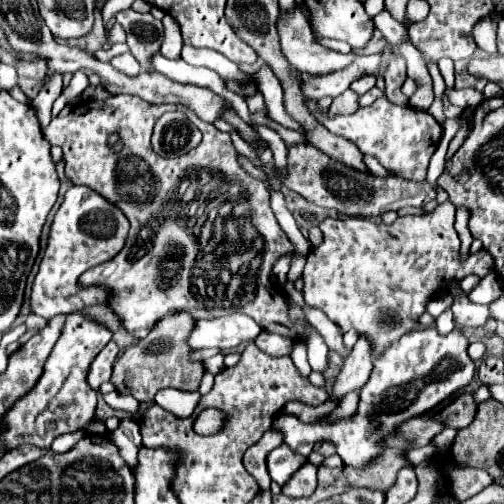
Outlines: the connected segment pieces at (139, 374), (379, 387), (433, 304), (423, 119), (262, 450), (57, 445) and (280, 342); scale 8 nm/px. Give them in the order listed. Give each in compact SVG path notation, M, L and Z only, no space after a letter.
M187 312L165 316L159 324L151 328L151 332L143 340L125 348L123 354L117 358L113 366L113 376L111 376L115 390L119 394L131 394L139 402L153 402L153 396L161 388L177 388L177 390L195 392L205 374L205 366L203 362L193 362L189 356L193 350L187 344L187 338L193 332L193 328L195 328L195 320Z
M435 328L407 332L373 358L373 370L367 384L359 392L361 400L355 416L343 418L333 426L323 426L305 424L297 416L281 412L275 416L271 428L283 436L283 442L292 450L306 458L313 451L317 440L329 440L335 444L337 454L345 464L361 468L385 450L377 444L377 440L385 432L393 430L395 422L431 412L437 404L473 380L475 364L467 354L467 346L469 342L459 328L451 330L447 336L441 336Z
M445 296L443 298L431 300L427 304L426 311L436 319L445 310L450 309L452 305L453 305L453 300L450 300L450 296Z
M379 98L371 106L359 108L355 114L335 114L329 116L327 110L319 110L315 100L305 100L307 110L315 116L319 124L323 124L329 132L339 134L351 142L365 154L373 156L381 162L383 168L393 172L395 176L411 182L421 182L427 176L427 166L431 154L437 150L443 128L441 124L425 110L413 108L413 106L395 106L389 104L389 100Z
M273 430L265 432L265 436L251 446L251 450L247 452L247 468L249 468L249 474L253 474L259 482L259 488L261 490L269 490L269 484L271 484L271 478L267 474L267 466L265 466L265 456L277 448L281 444L281 438L275 436Z
M79 430L79 432L69 432L69 434L61 434L61 436L53 442L51 450L53 450L55 454L69 452L69 448L73 448L73 444L75 444L75 442L79 442L79 438L83 438L83 436L85 436L85 432L83 432L83 430Z
M261 332L259 338L255 340L257 348L263 350L265 354L273 356L273 358L281 358L281 356L289 356L291 354L291 348L293 348L293 342L279 336L279 334L269 334L269 332Z

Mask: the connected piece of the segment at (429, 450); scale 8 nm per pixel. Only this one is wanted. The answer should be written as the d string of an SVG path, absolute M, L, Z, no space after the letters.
M430 443L422 448L406 450L405 456L409 462L416 466L429 457L432 457L435 452L436 446L433 443Z

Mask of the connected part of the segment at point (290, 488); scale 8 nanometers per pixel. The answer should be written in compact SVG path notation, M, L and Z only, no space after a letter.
M305 462L293 476L291 480L283 486L283 494L285 496L293 496L293 498L301 498L301 496L309 496L315 492L317 488L317 466L311 462Z

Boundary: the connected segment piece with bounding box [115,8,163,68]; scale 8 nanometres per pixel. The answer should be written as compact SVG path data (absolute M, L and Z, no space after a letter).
M133 8L121 10L115 14L115 20L127 32L127 46L131 54L143 64L143 68L151 68L153 56L159 52L163 42L163 24L151 14L139 14Z

